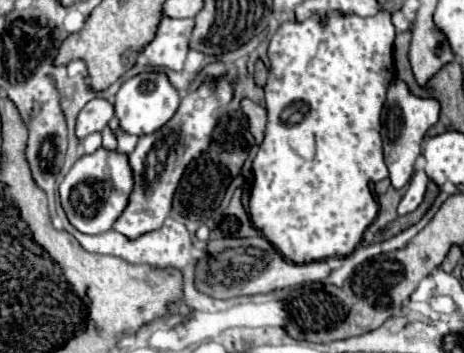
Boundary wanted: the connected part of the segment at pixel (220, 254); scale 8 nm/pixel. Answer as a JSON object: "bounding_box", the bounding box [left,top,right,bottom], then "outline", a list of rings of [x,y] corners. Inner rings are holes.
{"bounding_box":[196,238,332,298],"outline":[[[218,238],[212,240],[206,248],[208,258],[198,266],[196,286],[200,292],[212,298],[234,298],[246,294],[264,294],[278,288],[298,286],[306,282],[320,282],[332,274],[328,262],[310,262],[310,264],[292,264],[286,260],[266,238]]]}

